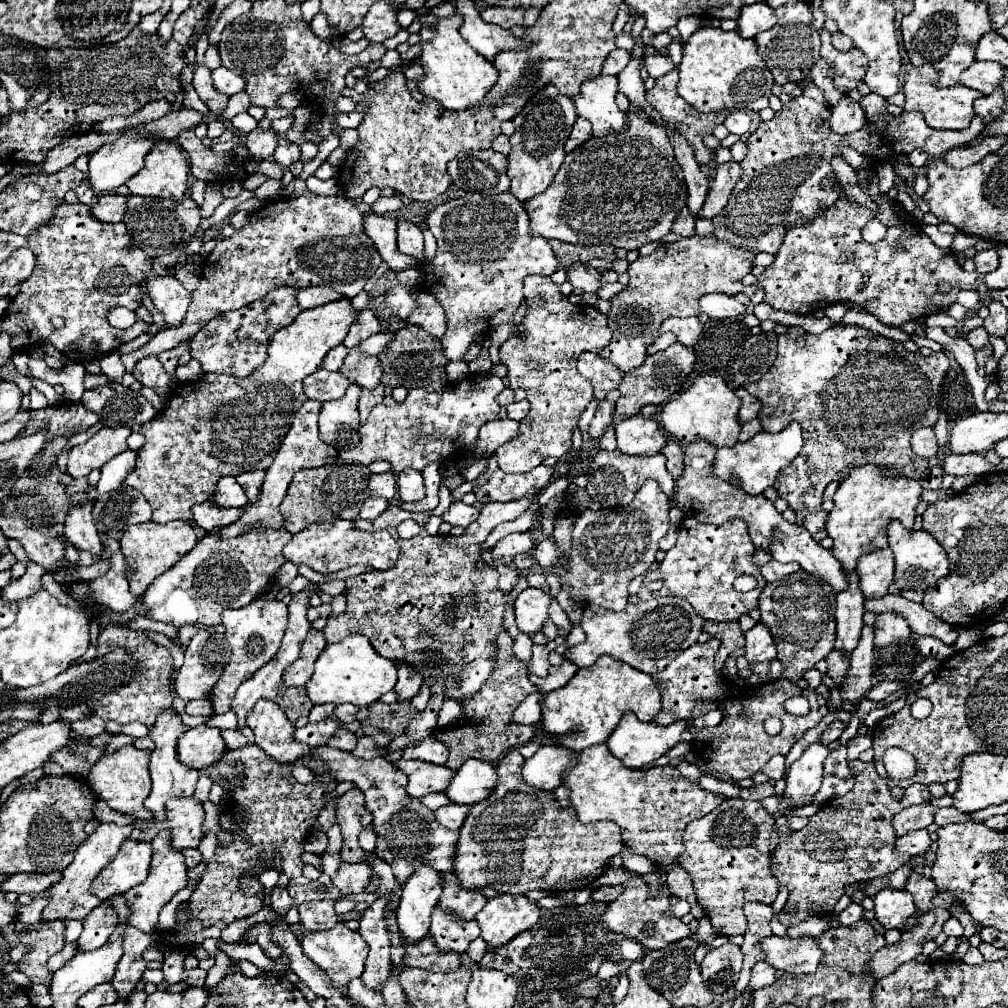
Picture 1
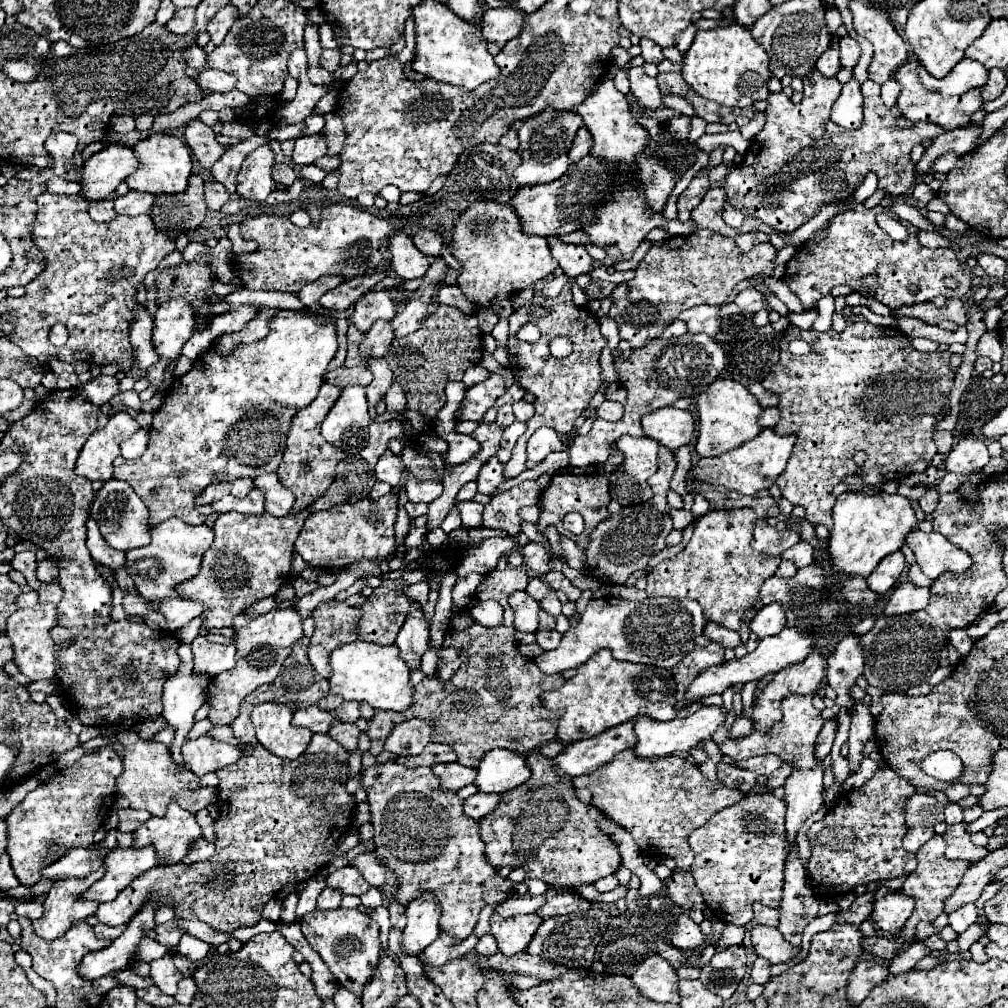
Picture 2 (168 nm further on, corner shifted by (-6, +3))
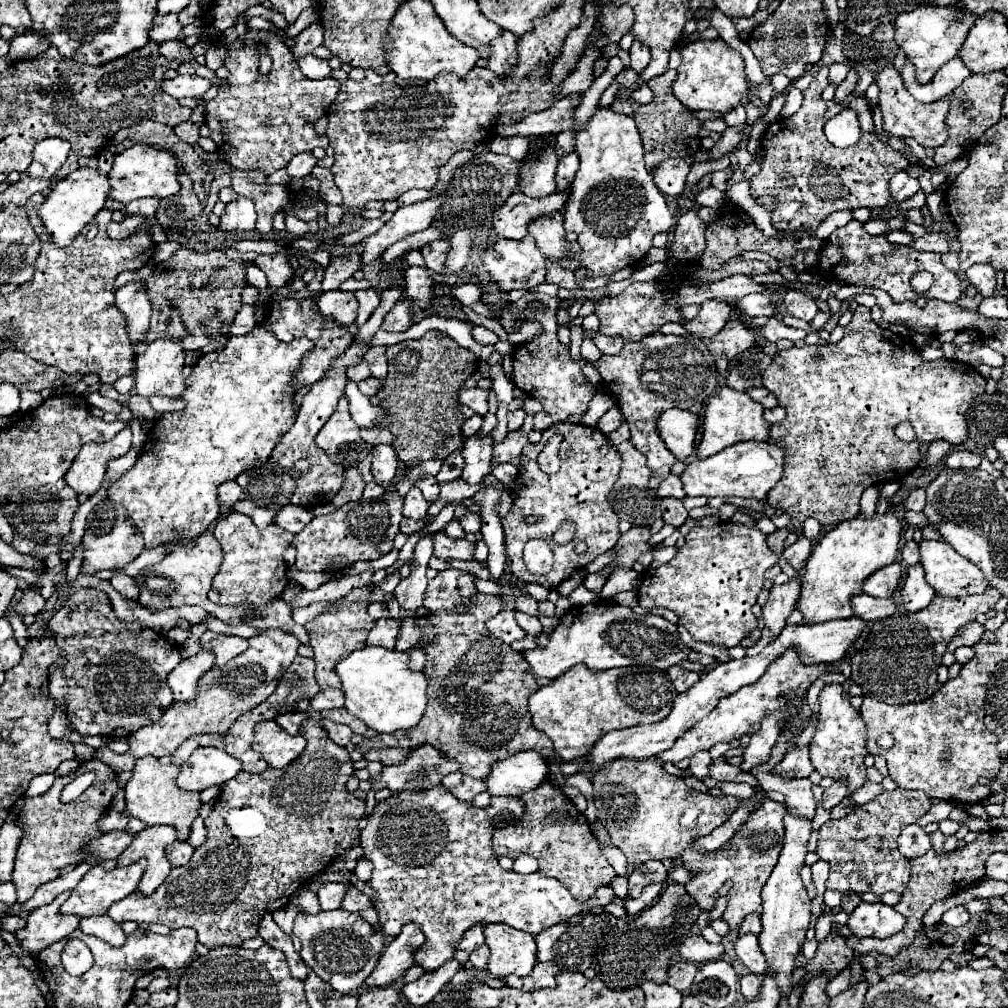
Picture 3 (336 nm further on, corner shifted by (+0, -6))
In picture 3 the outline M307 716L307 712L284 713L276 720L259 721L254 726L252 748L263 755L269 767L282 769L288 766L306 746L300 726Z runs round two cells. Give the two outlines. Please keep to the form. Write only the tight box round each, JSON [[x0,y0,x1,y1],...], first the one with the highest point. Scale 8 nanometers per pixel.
[[275,712,307,735],[252,720,306,769]]

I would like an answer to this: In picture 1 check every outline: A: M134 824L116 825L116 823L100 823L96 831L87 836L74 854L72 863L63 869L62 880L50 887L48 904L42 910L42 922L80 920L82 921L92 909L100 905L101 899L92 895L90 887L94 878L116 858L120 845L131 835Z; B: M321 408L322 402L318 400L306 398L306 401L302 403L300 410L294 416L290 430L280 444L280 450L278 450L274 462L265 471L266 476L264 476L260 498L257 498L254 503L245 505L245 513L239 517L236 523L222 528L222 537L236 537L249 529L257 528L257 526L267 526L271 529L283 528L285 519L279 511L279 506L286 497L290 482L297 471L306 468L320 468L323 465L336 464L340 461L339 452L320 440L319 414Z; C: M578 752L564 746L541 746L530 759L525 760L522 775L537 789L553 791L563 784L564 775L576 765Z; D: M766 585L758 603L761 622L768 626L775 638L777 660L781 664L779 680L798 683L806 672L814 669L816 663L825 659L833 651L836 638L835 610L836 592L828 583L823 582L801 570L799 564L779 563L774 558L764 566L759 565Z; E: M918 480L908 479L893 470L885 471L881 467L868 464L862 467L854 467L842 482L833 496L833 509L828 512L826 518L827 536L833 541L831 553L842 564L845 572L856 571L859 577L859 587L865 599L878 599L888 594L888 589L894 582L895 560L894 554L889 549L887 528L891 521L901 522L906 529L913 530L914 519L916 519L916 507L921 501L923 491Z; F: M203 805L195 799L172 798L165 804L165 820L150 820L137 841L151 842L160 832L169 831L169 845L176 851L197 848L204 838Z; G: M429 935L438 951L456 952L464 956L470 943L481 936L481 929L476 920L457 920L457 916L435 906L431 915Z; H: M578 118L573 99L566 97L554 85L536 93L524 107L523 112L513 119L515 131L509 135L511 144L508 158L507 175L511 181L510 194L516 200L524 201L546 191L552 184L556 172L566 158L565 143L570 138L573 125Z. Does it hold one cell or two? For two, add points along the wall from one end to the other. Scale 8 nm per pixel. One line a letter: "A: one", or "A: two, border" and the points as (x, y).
A: one
B: one
C: one
D: two, border (801, 570), (784, 576), (767, 582)
E: two, border (888, 548), (878, 548), (867, 552), (857, 561), (855, 570)
F: one
G: one
H: one

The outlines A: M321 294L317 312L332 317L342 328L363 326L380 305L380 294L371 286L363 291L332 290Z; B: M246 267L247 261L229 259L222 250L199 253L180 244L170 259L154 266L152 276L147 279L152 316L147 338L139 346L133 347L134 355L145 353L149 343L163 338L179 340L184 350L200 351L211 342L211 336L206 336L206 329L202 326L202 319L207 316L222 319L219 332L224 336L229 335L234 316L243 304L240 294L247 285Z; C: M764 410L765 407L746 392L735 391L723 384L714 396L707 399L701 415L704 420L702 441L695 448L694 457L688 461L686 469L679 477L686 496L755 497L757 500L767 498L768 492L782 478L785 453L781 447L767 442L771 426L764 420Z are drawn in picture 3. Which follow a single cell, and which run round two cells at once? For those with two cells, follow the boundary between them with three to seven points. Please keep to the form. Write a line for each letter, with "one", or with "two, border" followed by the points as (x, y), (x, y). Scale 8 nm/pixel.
A: two, border (353, 292), (352, 294), (358, 303), (355, 325)
B: one
C: two, border (766, 442), (753, 439), (739, 440), (706, 458), (694, 457)

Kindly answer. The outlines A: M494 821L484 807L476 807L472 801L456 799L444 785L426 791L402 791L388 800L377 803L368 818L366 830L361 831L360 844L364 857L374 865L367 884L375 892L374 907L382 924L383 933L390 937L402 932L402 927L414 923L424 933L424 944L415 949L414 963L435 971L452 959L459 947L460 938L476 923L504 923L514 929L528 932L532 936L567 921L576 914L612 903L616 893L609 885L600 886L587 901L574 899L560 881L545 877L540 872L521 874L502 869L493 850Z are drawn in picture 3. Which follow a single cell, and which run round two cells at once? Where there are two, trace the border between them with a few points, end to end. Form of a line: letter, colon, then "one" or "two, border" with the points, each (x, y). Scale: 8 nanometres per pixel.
A: one

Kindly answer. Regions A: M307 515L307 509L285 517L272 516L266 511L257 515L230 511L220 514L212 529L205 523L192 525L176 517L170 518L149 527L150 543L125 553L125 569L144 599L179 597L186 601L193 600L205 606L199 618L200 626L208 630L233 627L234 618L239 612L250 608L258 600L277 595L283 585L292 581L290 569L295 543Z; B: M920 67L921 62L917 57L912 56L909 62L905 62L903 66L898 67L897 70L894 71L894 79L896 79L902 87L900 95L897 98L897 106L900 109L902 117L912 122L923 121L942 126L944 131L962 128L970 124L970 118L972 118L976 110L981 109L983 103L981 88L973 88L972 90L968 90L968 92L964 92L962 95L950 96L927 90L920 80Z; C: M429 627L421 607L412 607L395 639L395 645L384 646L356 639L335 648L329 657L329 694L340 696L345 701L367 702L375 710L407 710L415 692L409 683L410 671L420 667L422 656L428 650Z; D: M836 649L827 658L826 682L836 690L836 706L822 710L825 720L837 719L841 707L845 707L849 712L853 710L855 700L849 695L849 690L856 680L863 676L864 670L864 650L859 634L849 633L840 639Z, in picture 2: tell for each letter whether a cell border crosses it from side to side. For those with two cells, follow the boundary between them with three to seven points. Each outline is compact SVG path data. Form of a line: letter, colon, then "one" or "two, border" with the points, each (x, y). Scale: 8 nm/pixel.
A: two, border (212, 528), (213, 540), (201, 558), (197, 573), (182, 581), (174, 589), (177, 596)
B: one
C: two, border (395, 644), (401, 659), (411, 670)
D: one

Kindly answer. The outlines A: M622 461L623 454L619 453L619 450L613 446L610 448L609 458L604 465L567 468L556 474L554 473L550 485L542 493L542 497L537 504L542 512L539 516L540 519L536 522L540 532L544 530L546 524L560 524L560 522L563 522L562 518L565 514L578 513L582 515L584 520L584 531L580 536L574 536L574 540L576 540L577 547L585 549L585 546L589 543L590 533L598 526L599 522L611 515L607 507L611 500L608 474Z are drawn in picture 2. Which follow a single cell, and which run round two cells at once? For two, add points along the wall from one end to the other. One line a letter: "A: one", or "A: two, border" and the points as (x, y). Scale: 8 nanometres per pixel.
A: one

